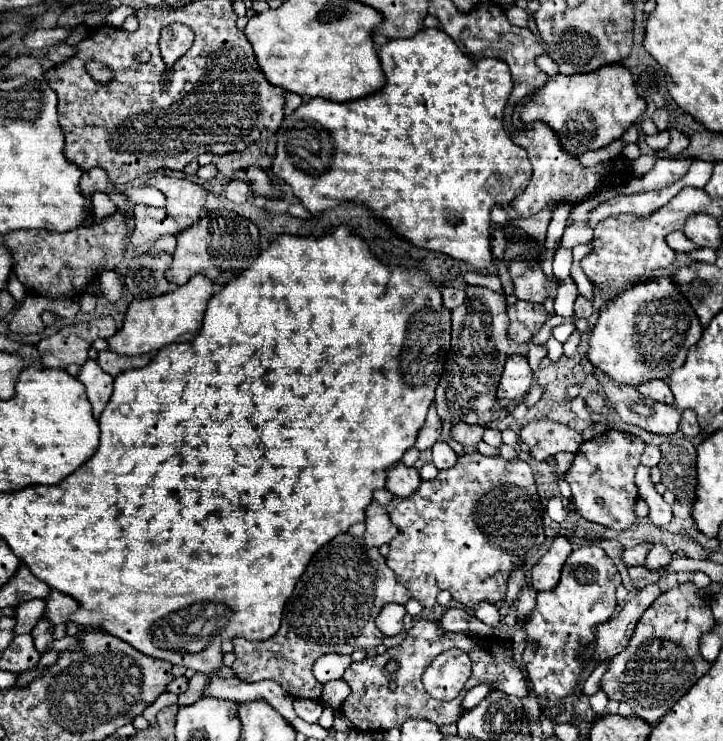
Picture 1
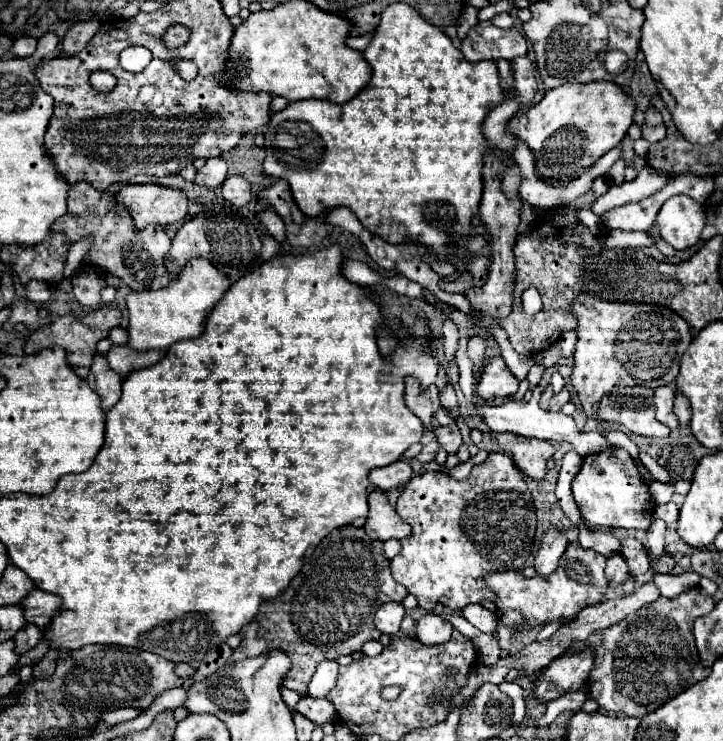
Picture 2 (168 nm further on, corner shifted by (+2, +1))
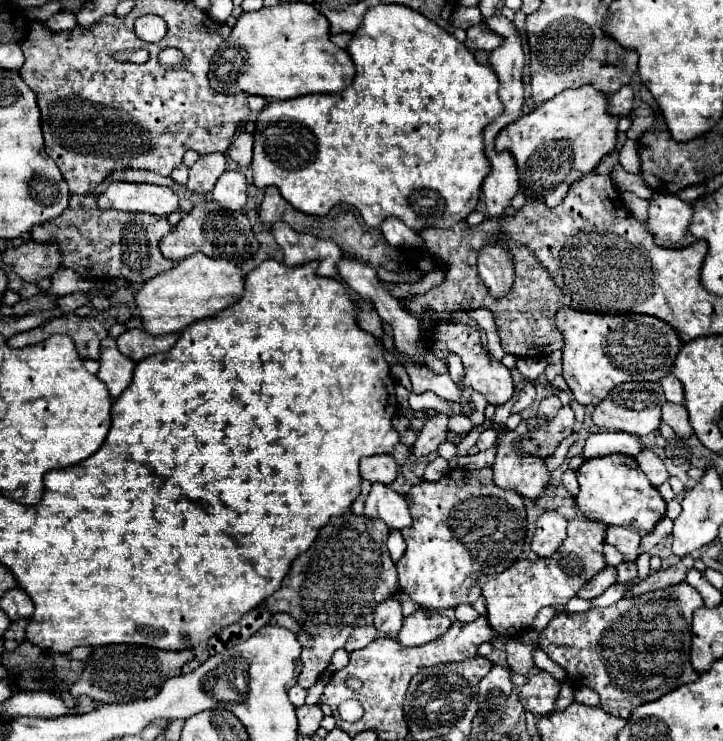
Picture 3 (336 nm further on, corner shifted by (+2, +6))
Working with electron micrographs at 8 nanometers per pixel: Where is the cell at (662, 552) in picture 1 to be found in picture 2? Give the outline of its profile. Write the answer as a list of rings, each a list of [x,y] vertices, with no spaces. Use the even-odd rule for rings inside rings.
[[[626,537],[622,541],[622,549],[620,549],[622,557],[628,563],[628,573],[634,575],[642,575],[650,569],[650,559],[648,559],[648,551],[646,547],[636,539],[636,537]]]

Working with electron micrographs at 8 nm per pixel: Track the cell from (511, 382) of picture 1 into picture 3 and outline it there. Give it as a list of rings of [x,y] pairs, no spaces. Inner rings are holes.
[[[440,322],[440,324],[436,324],[436,332],[434,334],[424,336],[424,342],[438,358],[444,358],[446,350],[456,352],[462,358],[464,372],[466,372],[464,386],[472,386],[474,390],[484,394],[490,404],[502,404],[502,402],[510,400],[510,396],[514,394],[514,380],[512,380],[510,370],[502,362],[498,362],[494,356],[490,356],[488,352],[482,350],[479,331],[468,326],[468,324]]]

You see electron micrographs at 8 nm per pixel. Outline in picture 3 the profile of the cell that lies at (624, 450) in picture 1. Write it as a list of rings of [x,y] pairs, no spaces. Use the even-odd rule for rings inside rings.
[[[608,454],[600,458],[588,458],[576,474],[580,484],[576,504],[588,520],[602,522],[606,526],[634,526],[642,532],[652,532],[654,524],[666,512],[666,502],[662,500],[660,492],[650,484],[632,456]]]

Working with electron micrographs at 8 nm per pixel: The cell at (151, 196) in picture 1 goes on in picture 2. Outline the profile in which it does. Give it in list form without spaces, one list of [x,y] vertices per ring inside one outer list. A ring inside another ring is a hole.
[[[76,183],[68,191],[68,213],[54,221],[50,227],[52,233],[62,233],[70,243],[76,243],[84,237],[92,237],[92,247],[84,255],[82,263],[96,265],[104,269],[104,255],[112,255],[108,261],[108,271],[124,281],[132,291],[160,289],[170,283],[172,275],[164,267],[164,255],[170,251],[170,237],[164,227],[150,225],[146,229],[136,229],[132,215],[116,203],[114,195],[96,191],[86,183]]]

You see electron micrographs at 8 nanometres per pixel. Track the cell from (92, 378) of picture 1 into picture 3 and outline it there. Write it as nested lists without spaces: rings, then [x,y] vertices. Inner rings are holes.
[[[104,338],[100,342],[98,362],[100,362],[100,370],[96,376],[106,384],[110,396],[116,400],[124,392],[124,388],[132,382],[132,370],[136,364],[118,352],[116,340],[112,338]]]

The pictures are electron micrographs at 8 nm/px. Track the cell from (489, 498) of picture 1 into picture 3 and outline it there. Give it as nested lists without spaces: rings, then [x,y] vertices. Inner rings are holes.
[[[492,468],[482,470],[450,470],[438,482],[418,480],[410,492],[404,496],[408,502],[408,510],[412,514],[412,526],[402,530],[406,540],[406,552],[396,562],[398,582],[410,598],[426,610],[440,608],[456,608],[458,604],[474,604],[480,596],[478,576],[482,572],[502,572],[512,566],[524,550],[526,542],[526,506],[524,498],[516,490],[502,490],[494,486]]]

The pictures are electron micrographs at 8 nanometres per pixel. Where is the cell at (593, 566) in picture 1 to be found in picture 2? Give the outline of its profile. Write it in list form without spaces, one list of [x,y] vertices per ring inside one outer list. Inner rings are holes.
[[[578,541],[570,543],[554,573],[548,577],[536,575],[526,579],[520,571],[506,571],[496,575],[486,575],[484,585],[496,595],[496,621],[514,631],[529,631],[538,625],[547,625],[548,621],[556,621],[560,617],[574,617],[582,611],[582,607],[596,605],[602,601],[608,583],[604,575],[606,559],[596,551],[584,549]]]

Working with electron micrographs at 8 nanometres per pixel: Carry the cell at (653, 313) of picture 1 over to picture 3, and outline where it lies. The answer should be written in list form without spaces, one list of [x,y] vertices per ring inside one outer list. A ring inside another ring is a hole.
[[[560,308],[556,312],[556,326],[566,340],[562,348],[562,376],[576,402],[584,406],[600,404],[608,390],[622,382],[660,382],[672,372],[674,358],[682,348],[678,332],[668,322],[648,314],[600,314]]]

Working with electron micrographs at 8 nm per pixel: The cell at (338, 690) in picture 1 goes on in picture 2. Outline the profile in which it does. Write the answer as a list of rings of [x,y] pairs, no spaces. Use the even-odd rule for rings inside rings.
[[[302,697],[294,711],[302,713],[306,719],[310,719],[314,725],[324,725],[324,723],[334,723],[336,715],[334,715],[334,705],[322,697],[322,699],[310,699],[310,697]]]

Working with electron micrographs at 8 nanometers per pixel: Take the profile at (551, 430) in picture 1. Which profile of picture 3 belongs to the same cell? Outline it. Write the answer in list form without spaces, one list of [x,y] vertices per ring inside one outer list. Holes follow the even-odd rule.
[[[522,420],[516,430],[504,430],[496,444],[494,462],[494,482],[500,488],[514,488],[524,498],[536,498],[542,494],[550,480],[550,472],[544,458],[530,458],[528,454],[518,454],[514,446],[529,432],[529,424]]]

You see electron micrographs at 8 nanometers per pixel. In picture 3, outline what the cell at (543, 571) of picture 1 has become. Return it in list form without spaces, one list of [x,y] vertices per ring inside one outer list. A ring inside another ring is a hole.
[[[558,512],[542,514],[536,522],[532,552],[536,552],[540,558],[554,554],[558,546],[562,546],[562,542],[566,540],[566,526],[568,526],[568,520]]]

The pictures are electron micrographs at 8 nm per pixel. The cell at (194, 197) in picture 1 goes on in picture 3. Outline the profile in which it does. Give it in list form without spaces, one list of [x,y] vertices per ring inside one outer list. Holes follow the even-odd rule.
[[[112,182],[100,196],[98,206],[102,210],[126,210],[148,212],[166,218],[180,208],[180,198],[172,188],[136,182]]]

